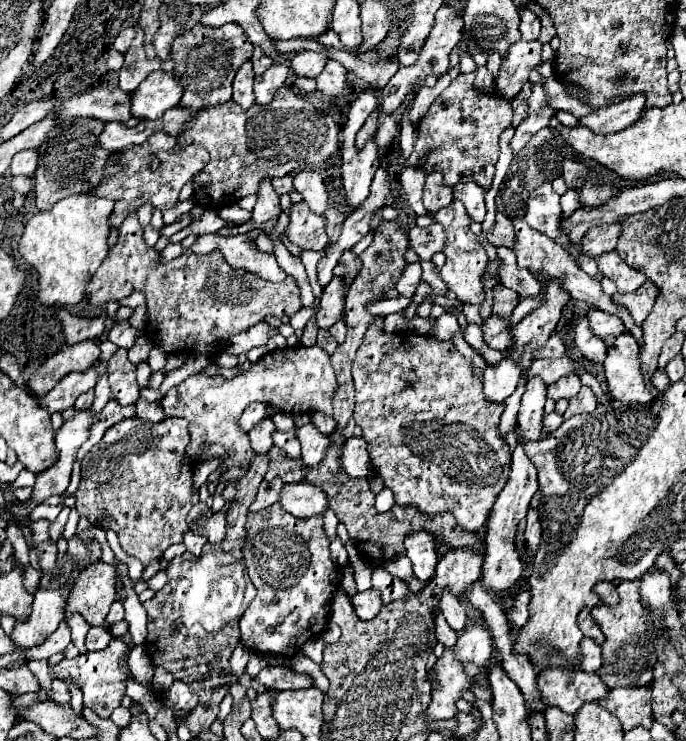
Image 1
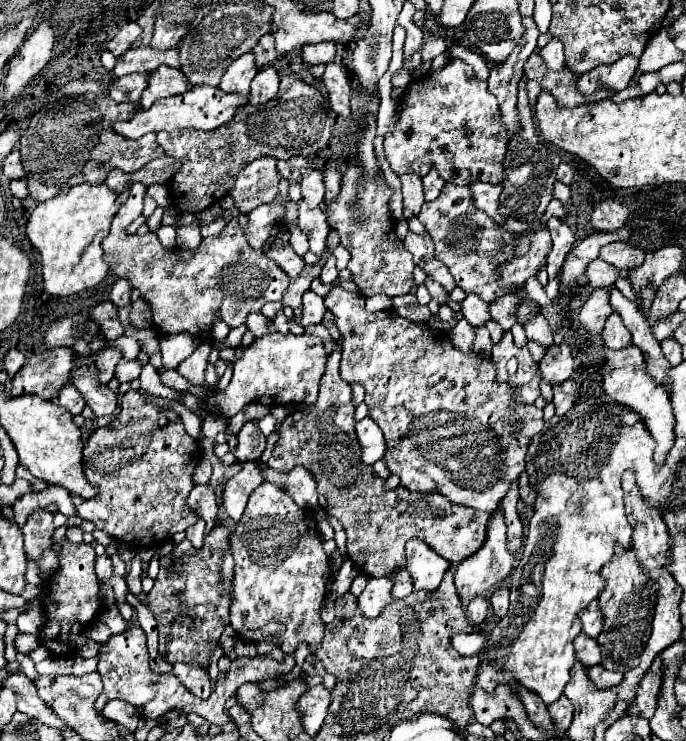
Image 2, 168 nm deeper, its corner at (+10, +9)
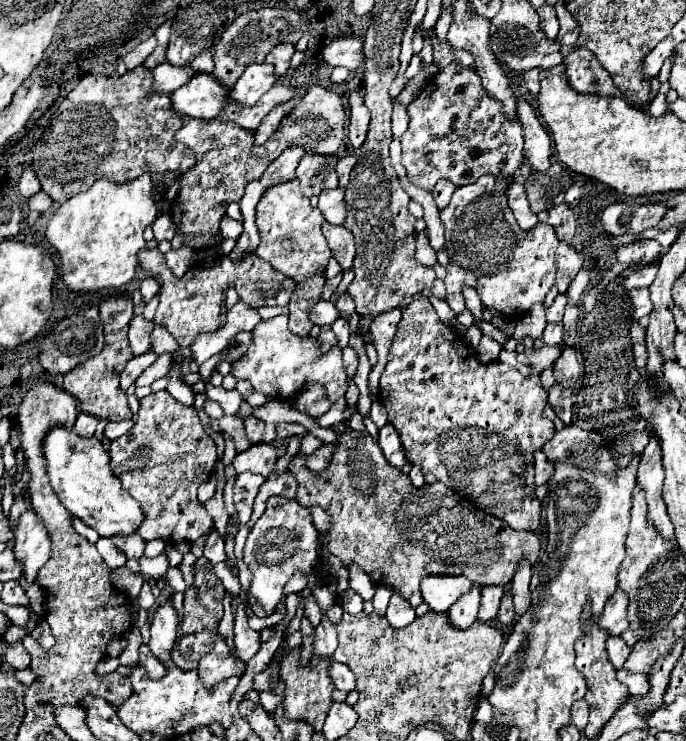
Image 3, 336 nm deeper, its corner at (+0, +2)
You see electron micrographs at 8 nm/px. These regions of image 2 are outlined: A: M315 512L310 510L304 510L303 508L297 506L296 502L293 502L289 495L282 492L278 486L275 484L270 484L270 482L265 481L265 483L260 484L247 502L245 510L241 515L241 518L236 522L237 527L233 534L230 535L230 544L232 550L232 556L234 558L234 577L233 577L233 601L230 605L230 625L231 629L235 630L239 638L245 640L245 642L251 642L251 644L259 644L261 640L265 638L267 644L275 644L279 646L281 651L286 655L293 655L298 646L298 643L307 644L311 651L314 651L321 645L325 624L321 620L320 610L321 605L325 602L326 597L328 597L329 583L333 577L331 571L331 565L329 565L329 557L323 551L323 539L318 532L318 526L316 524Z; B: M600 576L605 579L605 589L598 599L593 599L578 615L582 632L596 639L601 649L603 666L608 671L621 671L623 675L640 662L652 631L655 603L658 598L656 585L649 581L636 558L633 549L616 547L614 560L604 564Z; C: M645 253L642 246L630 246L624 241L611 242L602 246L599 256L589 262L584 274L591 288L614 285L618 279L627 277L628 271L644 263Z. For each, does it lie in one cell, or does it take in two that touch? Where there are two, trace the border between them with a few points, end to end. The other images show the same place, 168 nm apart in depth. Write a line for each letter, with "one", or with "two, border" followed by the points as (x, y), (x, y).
A: one
B: two, border (598, 599), (597, 603), (603, 618), (603, 626), (596, 639)
C: two, border (598, 257), (610, 265), (615, 265), (627, 271)

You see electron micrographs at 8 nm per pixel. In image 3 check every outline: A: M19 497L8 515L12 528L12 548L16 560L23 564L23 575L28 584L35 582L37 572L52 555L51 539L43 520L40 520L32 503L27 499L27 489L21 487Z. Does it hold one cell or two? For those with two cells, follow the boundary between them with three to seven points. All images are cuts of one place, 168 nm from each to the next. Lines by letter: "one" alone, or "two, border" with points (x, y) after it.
A: one

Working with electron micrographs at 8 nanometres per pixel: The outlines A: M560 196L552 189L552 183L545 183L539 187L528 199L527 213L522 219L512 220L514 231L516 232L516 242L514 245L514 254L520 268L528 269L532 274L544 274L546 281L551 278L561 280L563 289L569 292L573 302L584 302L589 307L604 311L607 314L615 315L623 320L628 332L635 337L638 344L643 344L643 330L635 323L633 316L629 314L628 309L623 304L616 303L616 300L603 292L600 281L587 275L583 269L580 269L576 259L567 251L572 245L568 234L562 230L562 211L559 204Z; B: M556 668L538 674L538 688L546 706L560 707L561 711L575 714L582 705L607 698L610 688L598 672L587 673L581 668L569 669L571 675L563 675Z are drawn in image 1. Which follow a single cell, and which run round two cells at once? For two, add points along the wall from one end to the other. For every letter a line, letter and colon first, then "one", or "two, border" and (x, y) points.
A: two, border (524, 219), (532, 228), (540, 230), (553, 238), (566, 250)
B: one

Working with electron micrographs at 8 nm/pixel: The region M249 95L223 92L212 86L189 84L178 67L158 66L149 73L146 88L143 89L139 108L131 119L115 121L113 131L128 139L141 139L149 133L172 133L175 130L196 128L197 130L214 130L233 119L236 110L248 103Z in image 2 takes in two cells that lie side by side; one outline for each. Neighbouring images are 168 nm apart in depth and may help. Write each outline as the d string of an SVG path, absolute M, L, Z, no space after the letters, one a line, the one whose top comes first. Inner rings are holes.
M158 66L155 71L149 73L147 86L137 104L140 109L147 110L156 100L177 96L191 87L192 84L189 84L178 67Z
M192 86L191 89L177 94L177 96L156 100L147 110L136 109L131 119L115 121L113 131L128 139L141 139L149 133L158 133L161 130L168 133L186 128L214 130L214 128L219 128L233 119L236 110L247 104L248 99L249 95L223 92L223 90L212 86Z

